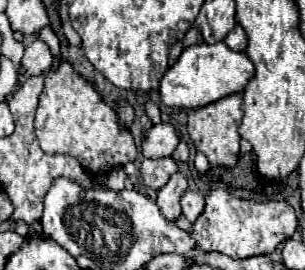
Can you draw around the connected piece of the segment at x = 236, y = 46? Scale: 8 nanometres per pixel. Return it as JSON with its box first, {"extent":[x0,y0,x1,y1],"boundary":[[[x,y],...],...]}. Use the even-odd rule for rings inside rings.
{"extent":[223,24,247,52],"boundary":[[[237,24],[223,40],[231,50],[237,50],[237,52],[243,52],[247,48],[247,36],[245,36],[245,30]]]}

